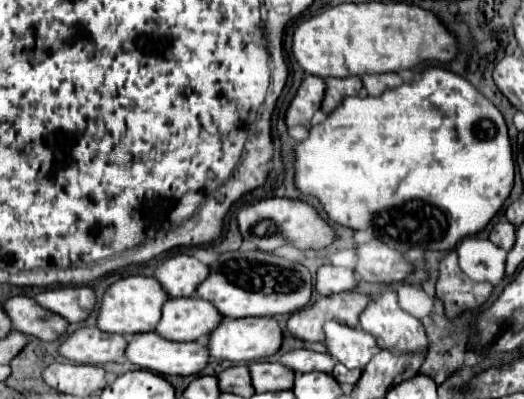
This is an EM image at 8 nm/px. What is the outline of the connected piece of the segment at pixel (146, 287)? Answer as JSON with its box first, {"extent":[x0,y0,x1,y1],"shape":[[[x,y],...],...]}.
{"extent":[96,276,170,336],"shape":[[[146,276],[122,278],[106,290],[100,310],[98,310],[96,326],[102,328],[104,332],[124,334],[124,336],[152,332],[152,330],[156,330],[156,326],[160,322],[162,306],[168,298],[170,298],[168,292],[164,292],[164,288],[160,286],[160,282],[156,278],[146,278]]]}

